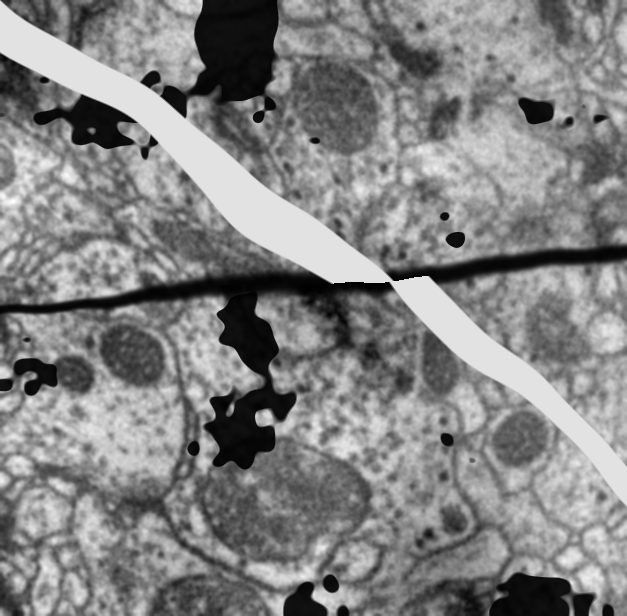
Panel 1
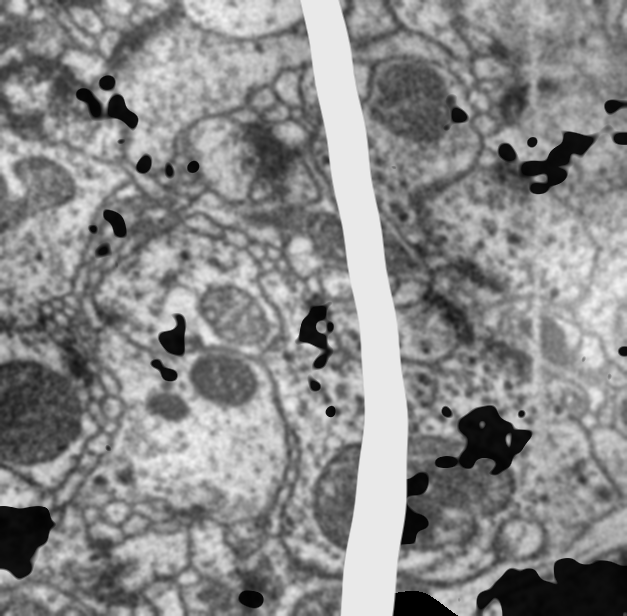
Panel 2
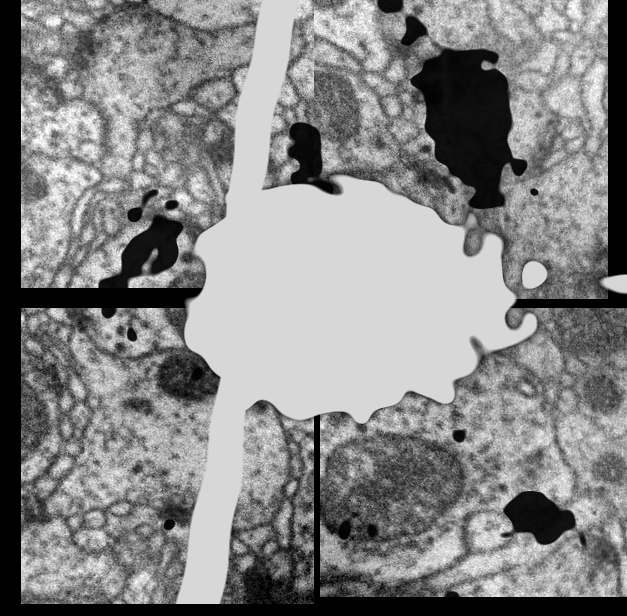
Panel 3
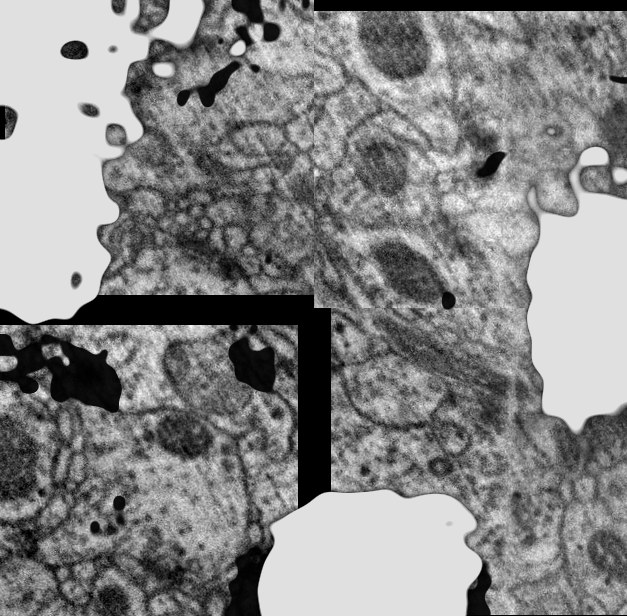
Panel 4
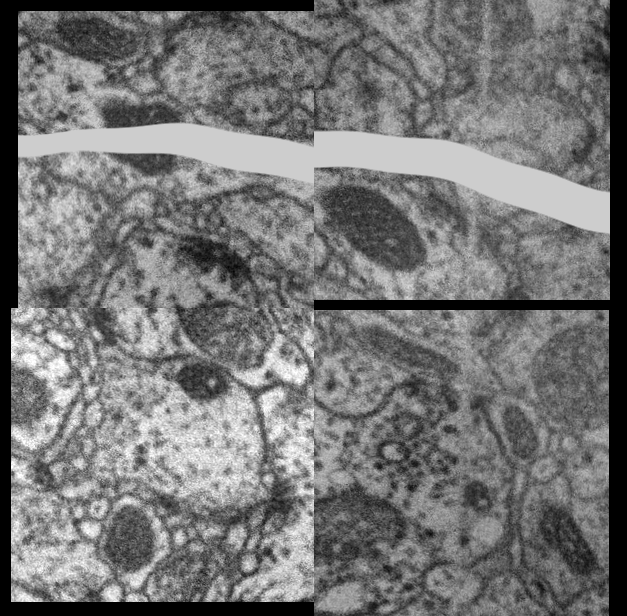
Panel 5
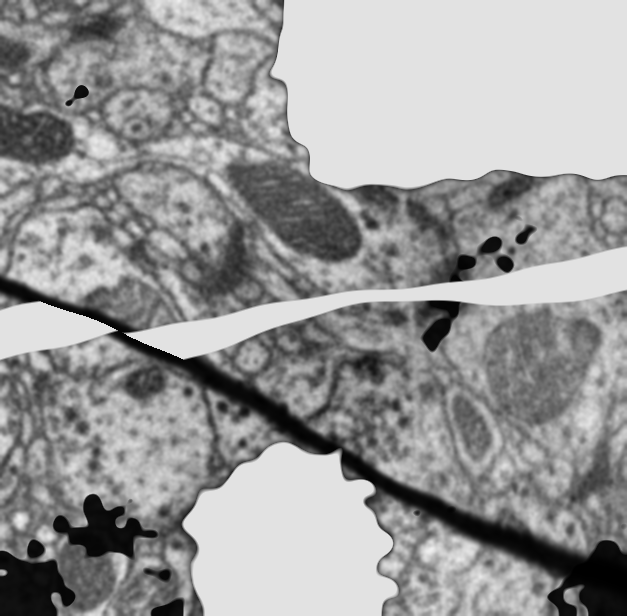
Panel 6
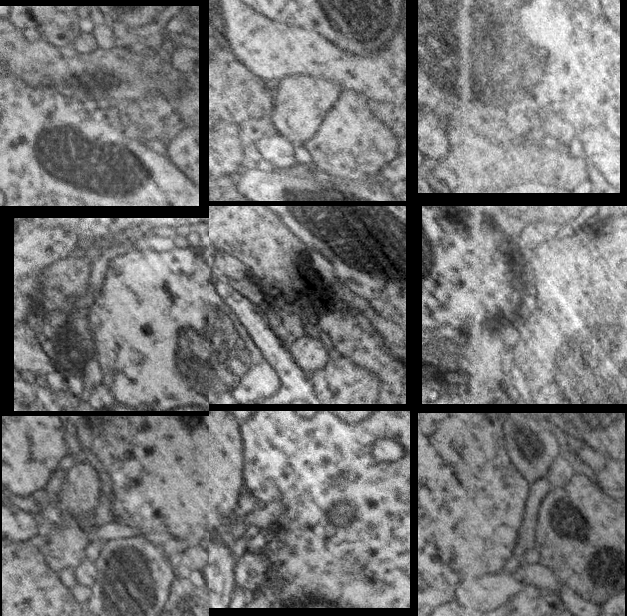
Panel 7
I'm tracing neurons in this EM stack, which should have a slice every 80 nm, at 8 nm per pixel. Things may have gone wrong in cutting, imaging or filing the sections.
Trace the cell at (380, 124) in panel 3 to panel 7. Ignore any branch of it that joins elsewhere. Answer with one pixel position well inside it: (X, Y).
(353, 144)

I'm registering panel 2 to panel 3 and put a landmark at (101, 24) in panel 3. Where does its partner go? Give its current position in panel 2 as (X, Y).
(145, 31)

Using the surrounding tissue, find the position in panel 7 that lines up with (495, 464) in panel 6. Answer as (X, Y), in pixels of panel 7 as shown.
(550, 466)

